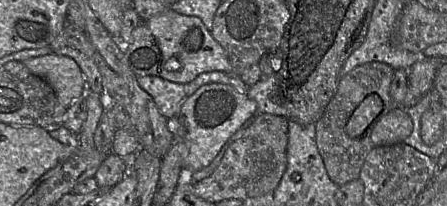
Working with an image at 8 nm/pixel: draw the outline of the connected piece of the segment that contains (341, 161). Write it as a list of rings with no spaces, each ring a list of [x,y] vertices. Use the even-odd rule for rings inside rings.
[[[372,61],[357,66],[341,77],[334,96],[321,118],[316,122],[316,143],[318,150],[329,177],[338,186],[359,178],[366,156],[374,147],[371,141],[373,128],[381,117],[397,106],[390,95],[390,86],[394,72],[395,69],[384,62]],[[371,94],[377,94],[381,97],[384,108],[362,135],[352,138],[346,132],[348,121],[360,103]]]

